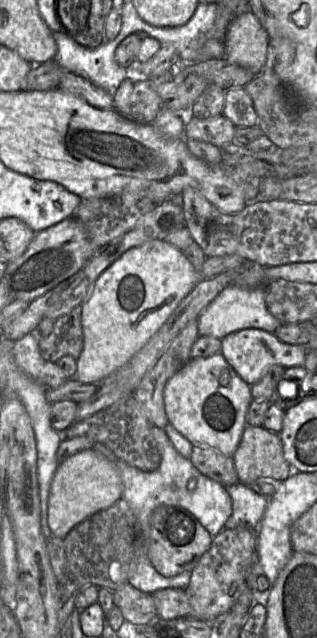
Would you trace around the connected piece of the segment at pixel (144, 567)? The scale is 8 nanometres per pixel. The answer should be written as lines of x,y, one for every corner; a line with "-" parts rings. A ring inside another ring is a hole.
144,536
144,558
133,558
129,565
128,583
134,588
145,592
154,593
155,591
166,588
185,589
191,577
191,571
185,571
172,577
164,577
156,571
148,559
148,547

